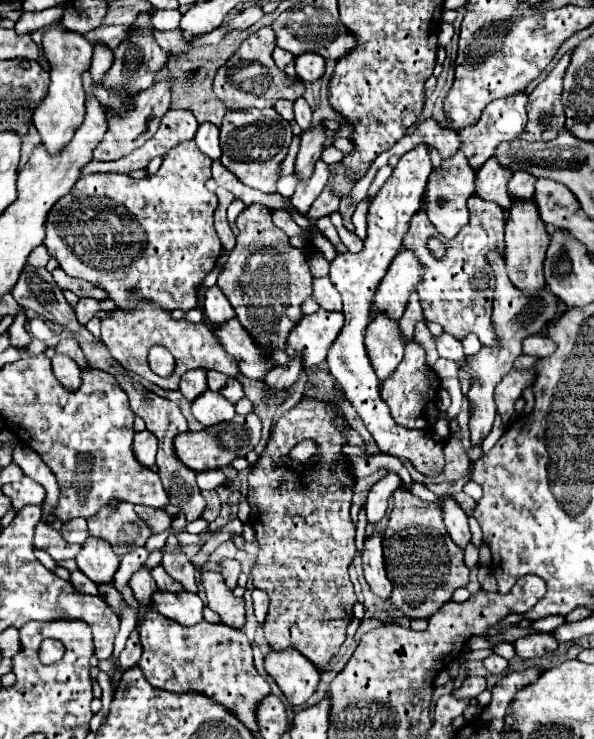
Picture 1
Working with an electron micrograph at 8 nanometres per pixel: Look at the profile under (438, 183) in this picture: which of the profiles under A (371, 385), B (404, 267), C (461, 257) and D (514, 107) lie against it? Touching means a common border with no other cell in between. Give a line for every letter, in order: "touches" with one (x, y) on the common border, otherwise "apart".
A: touches (424, 188)
B: apart
C: touches (439, 231)
D: touches (467, 161)

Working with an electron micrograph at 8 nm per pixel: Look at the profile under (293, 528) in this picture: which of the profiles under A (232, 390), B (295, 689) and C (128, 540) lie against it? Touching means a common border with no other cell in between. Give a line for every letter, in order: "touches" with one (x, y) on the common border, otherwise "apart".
A: apart
B: touches (300, 653)
C: apart

